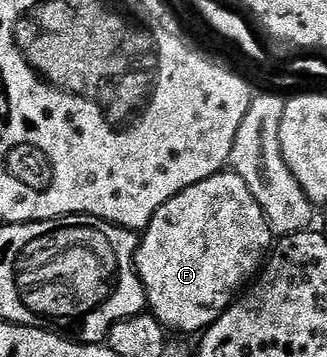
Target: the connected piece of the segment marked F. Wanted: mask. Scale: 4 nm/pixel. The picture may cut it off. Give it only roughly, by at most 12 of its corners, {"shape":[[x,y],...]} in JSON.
{"shape":[[223,171],[141,230],[167,331],[198,335],[263,268],[268,219]]}

